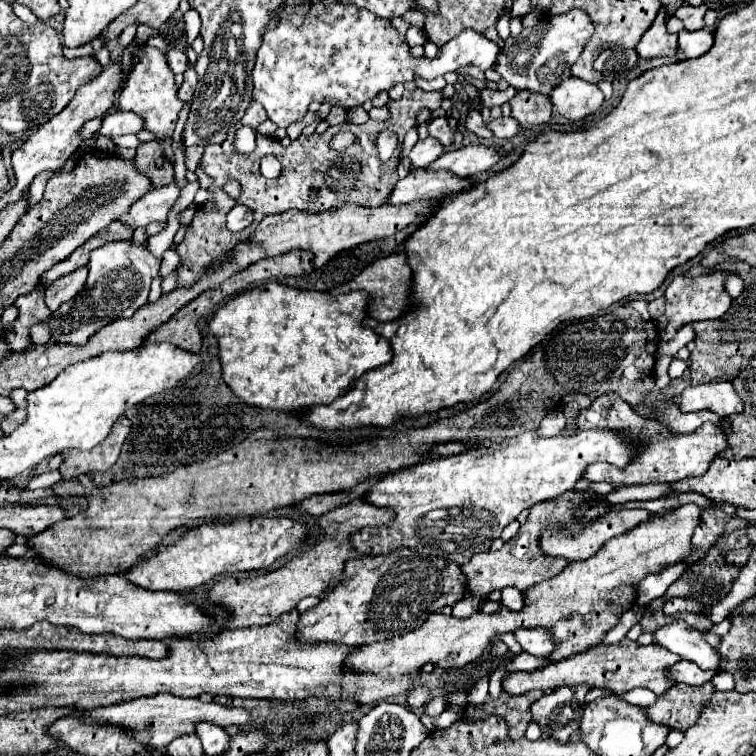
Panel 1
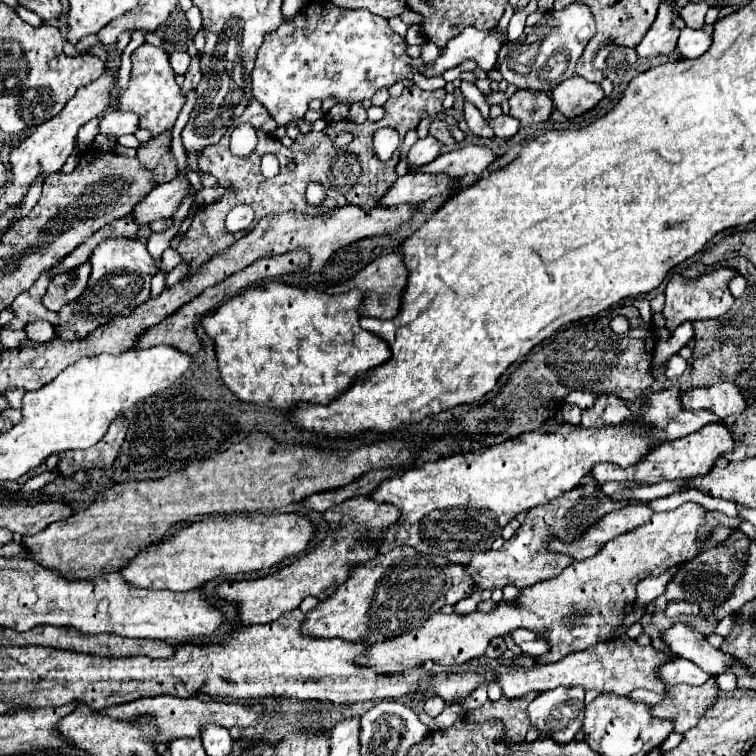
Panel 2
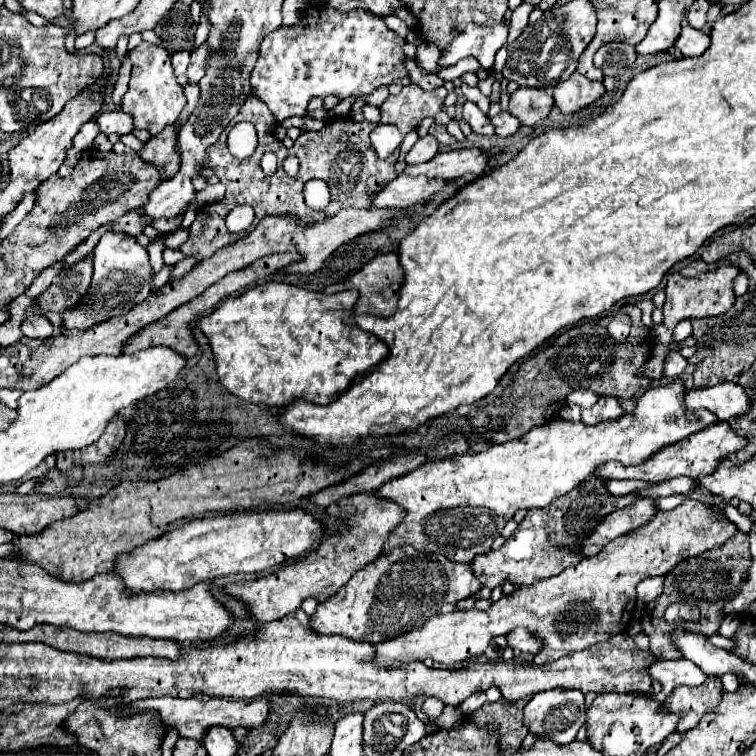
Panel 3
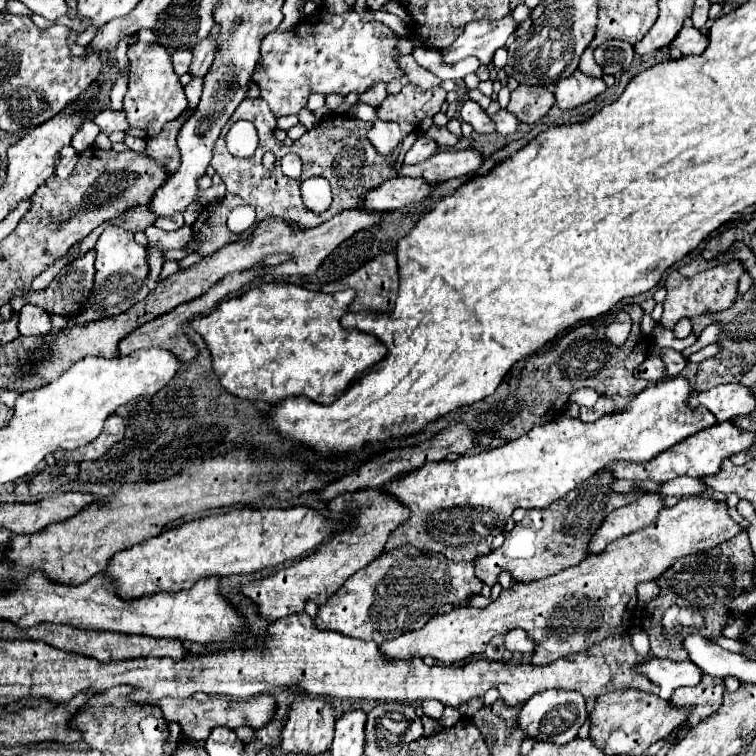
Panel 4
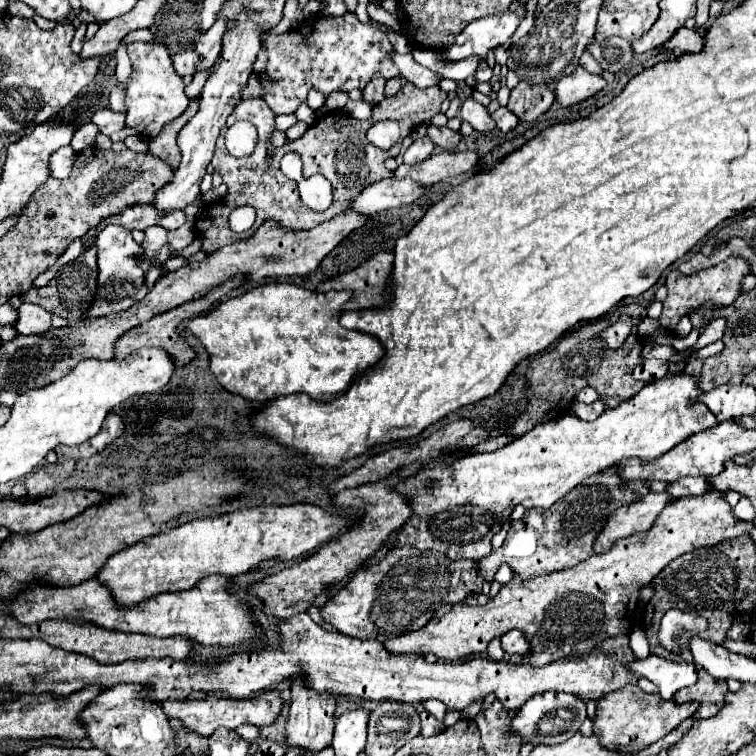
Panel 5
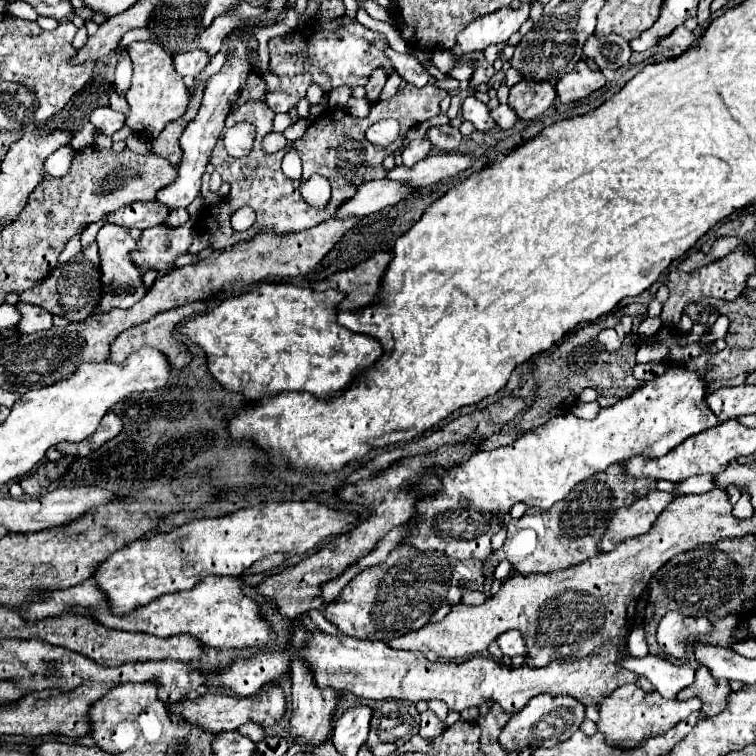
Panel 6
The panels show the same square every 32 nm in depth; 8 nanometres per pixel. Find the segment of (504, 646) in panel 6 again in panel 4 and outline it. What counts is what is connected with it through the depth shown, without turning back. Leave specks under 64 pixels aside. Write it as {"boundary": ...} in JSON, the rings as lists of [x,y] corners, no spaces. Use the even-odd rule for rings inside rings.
{"boundary":[[[512,630],[504,636],[504,646],[510,652],[520,652],[520,654],[532,654],[534,652],[534,642],[526,636],[524,630]]]}

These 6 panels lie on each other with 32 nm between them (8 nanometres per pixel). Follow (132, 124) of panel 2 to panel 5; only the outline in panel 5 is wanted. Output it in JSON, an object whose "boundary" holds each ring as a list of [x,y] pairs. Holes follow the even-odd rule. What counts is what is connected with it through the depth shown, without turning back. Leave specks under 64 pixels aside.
{"boundary":[[[100,108],[100,110],[96,110],[94,116],[92,116],[92,122],[94,122],[94,124],[100,128],[100,132],[106,134],[106,136],[110,136],[112,132],[122,130],[122,128],[126,126],[124,120],[126,120],[126,114],[122,114],[122,112],[112,112],[110,108]]]}

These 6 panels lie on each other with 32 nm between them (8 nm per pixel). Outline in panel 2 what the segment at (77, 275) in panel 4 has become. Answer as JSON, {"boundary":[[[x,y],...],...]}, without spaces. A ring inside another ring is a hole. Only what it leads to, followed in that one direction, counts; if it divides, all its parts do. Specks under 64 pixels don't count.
{"boundary":[[[84,262],[84,264],[80,264],[80,268],[74,268],[72,272],[54,276],[52,284],[48,286],[46,294],[42,296],[42,304],[48,310],[58,312],[64,304],[72,304],[72,300],[78,300],[88,286],[90,270],[92,270],[90,262]]]}

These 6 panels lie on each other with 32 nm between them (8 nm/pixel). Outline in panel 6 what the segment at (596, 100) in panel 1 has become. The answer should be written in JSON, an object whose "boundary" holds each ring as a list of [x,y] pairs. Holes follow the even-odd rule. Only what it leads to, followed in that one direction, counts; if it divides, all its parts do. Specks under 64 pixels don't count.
{"boundary":[[[580,60],[572,68],[572,72],[564,74],[556,82],[556,92],[558,92],[558,98],[562,102],[572,102],[572,100],[578,100],[578,98],[592,94],[594,90],[602,88],[604,84],[606,84],[604,74],[600,70],[590,68],[586,60]]]}

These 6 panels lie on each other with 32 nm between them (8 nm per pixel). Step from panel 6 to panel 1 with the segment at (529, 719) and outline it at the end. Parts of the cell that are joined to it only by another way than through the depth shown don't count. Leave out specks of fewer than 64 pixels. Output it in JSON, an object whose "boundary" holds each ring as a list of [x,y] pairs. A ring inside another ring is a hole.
{"boundary":[[[582,686],[556,688],[530,706],[532,720],[538,722],[544,736],[550,736],[558,742],[568,742],[580,726],[586,692],[588,688]]]}

